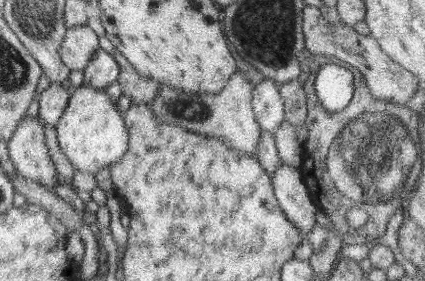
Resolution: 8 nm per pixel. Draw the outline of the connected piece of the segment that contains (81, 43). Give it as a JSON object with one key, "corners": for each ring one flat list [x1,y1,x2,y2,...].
{"corners":[[85,23,66,28,59,55,69,69,84,70,99,47,97,33]]}

